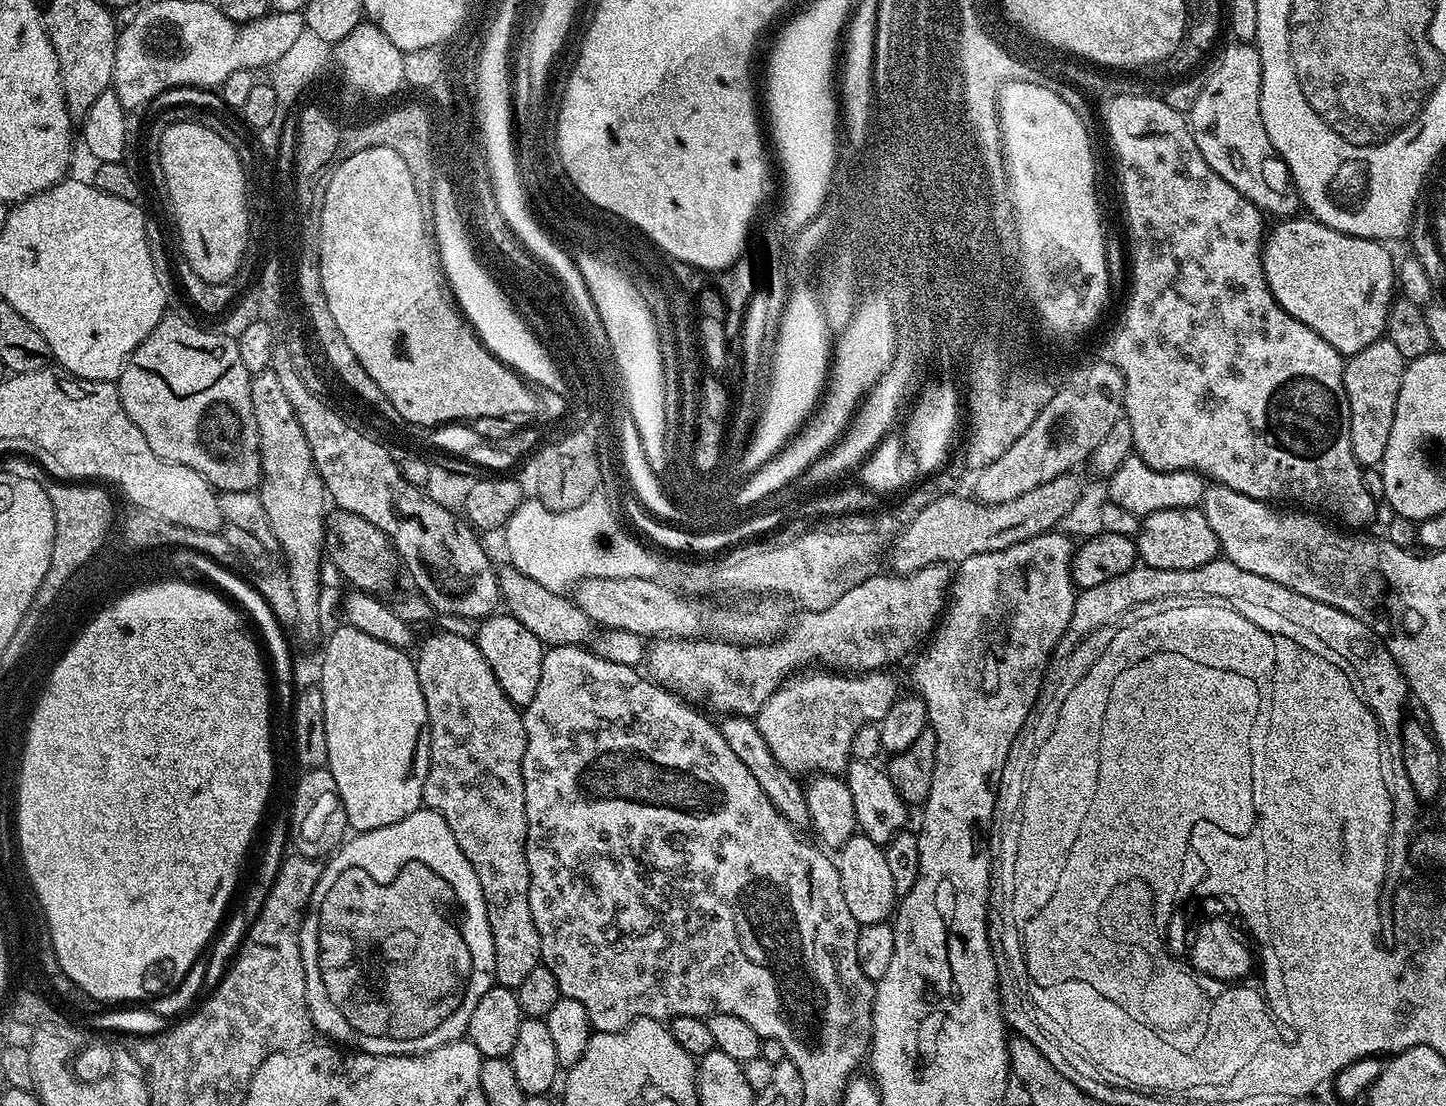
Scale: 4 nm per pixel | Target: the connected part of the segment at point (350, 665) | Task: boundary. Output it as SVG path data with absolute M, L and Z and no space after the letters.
M341 626L332 632L328 645L322 649L322 672L318 687L322 690L322 703L326 706L326 750L328 763L326 765L330 775L334 778L334 786L340 795L342 806L346 810L349 829L353 833L378 830L382 826L390 826L394 822L402 822L410 813L421 807L424 799L424 783L428 773L428 759L430 758L430 734L428 733L428 711L426 698L422 694L422 686L418 686L418 674L413 657L403 648L395 648L386 642L378 642L378 638L370 638L370 634L362 634L362 630Z

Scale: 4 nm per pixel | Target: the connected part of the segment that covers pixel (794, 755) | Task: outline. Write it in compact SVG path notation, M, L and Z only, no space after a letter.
M804 670L799 674L793 674L780 685L780 688L770 694L770 698L756 713L754 719L762 738L766 740L766 746L770 746L770 754L778 760L781 766L793 774L808 772L807 774L823 774L825 776L840 776L847 769L848 761L852 755L851 743L854 742L854 736L859 728L864 724L875 724L883 718L886 710L890 710L892 703L896 701L898 689L896 689L896 680L888 670L877 670L875 672L862 672L859 674L841 674L835 670Z

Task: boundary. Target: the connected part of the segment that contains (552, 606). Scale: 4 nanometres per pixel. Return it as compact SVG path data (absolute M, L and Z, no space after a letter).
M511 566L497 567L496 577L500 598L507 615L522 622L522 626L526 626L526 630L530 630L530 634L534 634L534 638L538 638L545 649L575 644L584 646L593 639L592 619L576 605L571 595L546 590L546 586L541 586L532 578L526 578L524 574Z

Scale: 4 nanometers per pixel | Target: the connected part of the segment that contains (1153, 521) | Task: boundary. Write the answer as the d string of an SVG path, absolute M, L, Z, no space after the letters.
M1200 508L1158 510L1139 521L1140 533L1135 533L1138 560L1143 567L1158 570L1194 570L1221 555L1220 543L1210 530Z

